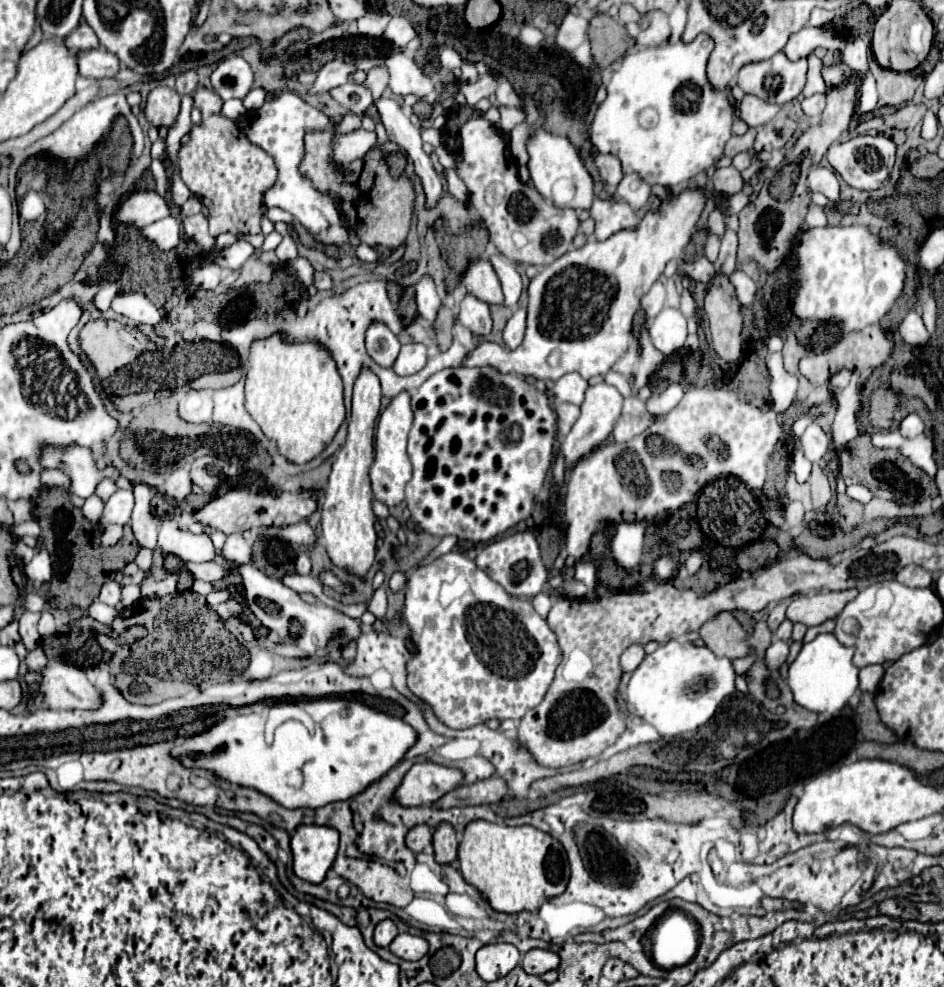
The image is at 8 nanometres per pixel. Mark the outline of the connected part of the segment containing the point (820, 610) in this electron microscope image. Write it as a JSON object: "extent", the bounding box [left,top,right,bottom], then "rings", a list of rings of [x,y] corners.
{"extent":[786,589,858,627],"rings":[[[844,589],[844,591],[818,591],[814,595],[796,597],[788,609],[786,617],[796,623],[804,623],[808,627],[820,625],[826,619],[834,619],[848,601],[858,595],[858,589]]]}

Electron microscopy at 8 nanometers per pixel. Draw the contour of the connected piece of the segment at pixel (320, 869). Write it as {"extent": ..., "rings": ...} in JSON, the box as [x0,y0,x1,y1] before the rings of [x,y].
{"extent":[292,825,338,883],"rings":[[[300,825],[292,835],[294,873],[310,883],[322,883],[338,853],[338,831],[326,825]]]}

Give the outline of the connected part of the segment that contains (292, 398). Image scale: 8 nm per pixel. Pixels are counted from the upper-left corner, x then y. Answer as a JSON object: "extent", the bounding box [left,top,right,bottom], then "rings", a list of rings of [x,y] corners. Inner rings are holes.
{"extent":[246,333,346,463],"rings":[[[282,333],[256,339],[250,347],[250,369],[246,375],[246,411],[262,427],[268,439],[278,443],[278,451],[292,463],[308,463],[314,459],[336,435],[346,411],[342,399],[342,379],[336,371],[332,353],[316,341],[288,343]]]}

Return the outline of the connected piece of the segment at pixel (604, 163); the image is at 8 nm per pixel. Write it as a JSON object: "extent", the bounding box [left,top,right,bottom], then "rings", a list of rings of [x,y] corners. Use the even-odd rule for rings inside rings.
{"extent":[594,153,622,187],"rings":[[[596,153],[594,155],[594,163],[600,169],[600,177],[604,183],[608,183],[610,187],[616,187],[622,179],[622,169],[620,169],[620,161],[614,155],[604,155],[604,153]]]}

